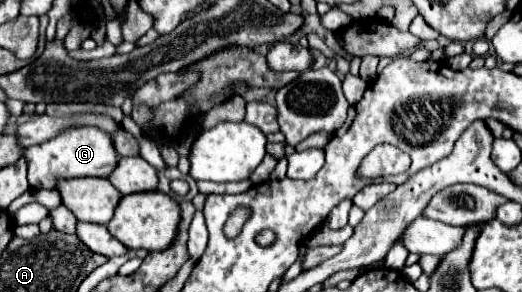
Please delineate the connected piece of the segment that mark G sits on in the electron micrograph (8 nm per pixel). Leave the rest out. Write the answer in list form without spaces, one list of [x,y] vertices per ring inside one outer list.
[[[75,125],[61,131],[57,137],[25,149],[29,165],[29,185],[33,189],[53,189],[59,177],[109,177],[111,169],[119,163],[111,135],[91,125]]]

